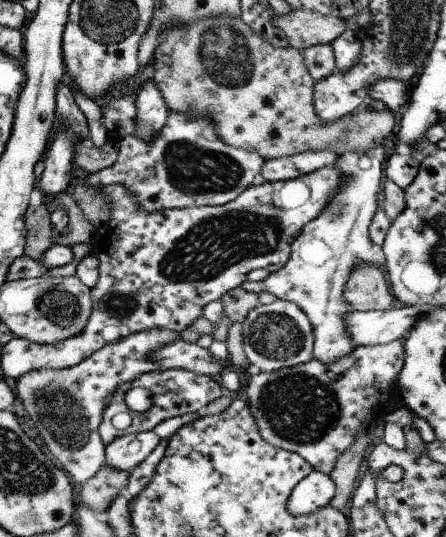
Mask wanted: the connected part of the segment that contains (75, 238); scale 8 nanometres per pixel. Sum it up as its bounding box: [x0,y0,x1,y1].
[53,192,98,247]

